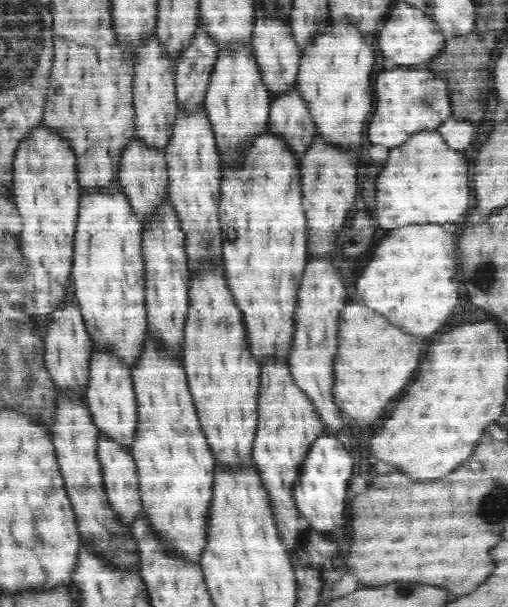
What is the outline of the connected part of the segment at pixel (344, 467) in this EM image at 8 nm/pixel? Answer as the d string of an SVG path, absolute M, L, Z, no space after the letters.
M323 433L318 436L310 446L305 459L303 459L301 471L297 483L294 484L295 505L305 522L313 526L319 532L333 532L335 528L343 528L347 522L345 508L347 508L347 486L353 478L353 460L349 456L349 450L345 450L343 440L335 435Z

